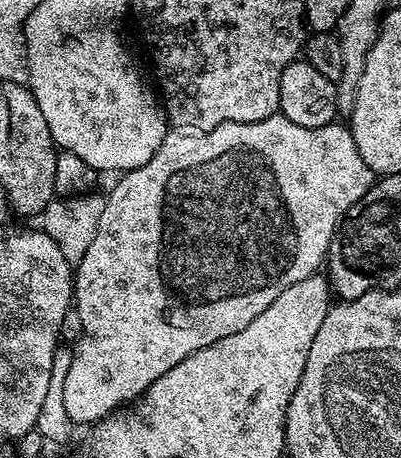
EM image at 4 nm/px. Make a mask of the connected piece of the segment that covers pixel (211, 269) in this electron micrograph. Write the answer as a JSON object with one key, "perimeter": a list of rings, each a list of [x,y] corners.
{"perimeter":[[[280,115],[251,123],[225,122],[209,133],[166,132],[163,143],[159,143],[159,151],[155,151],[155,155],[151,155],[143,167],[122,172],[118,177],[121,178],[117,186],[110,191],[109,198],[104,198],[101,206],[95,239],[91,239],[87,255],[83,255],[81,262],[75,266],[73,295],[75,308],[83,321],[83,334],[75,342],[71,367],[63,383],[63,404],[67,407],[67,415],[77,427],[92,426],[118,407],[136,401],[148,391],[151,383],[155,383],[155,379],[159,379],[159,375],[167,375],[175,363],[183,363],[187,355],[195,355],[195,351],[203,351],[203,347],[211,347],[211,343],[227,335],[235,335],[235,331],[243,331],[243,327],[247,327],[251,319],[263,315],[263,311],[267,311],[267,307],[271,307],[271,303],[275,303],[275,299],[279,299],[287,287],[318,272],[326,260],[337,227],[345,218],[345,212],[359,203],[363,195],[367,195],[375,180],[373,169],[363,163],[363,155],[359,155],[355,147],[352,129],[341,123],[314,129],[299,127],[299,123],[291,123],[291,119]]]}

